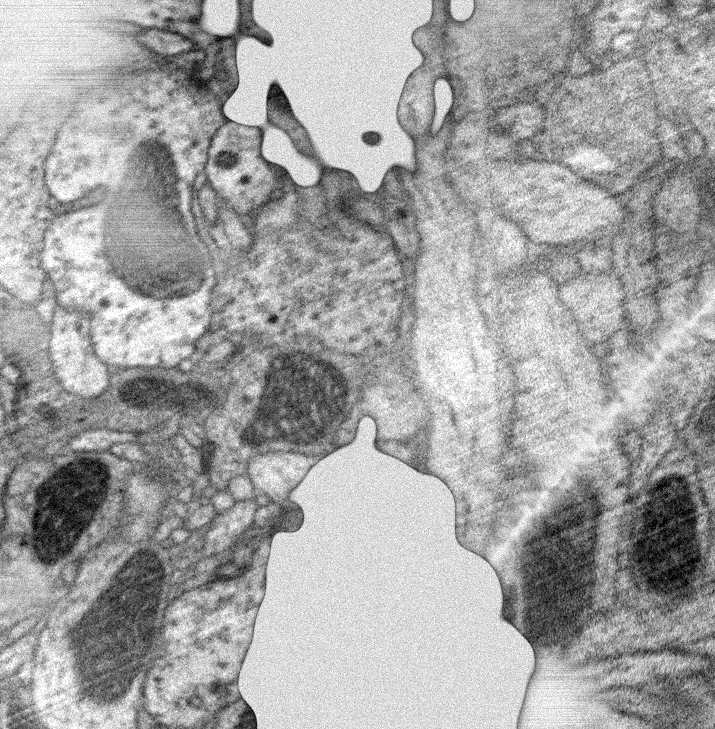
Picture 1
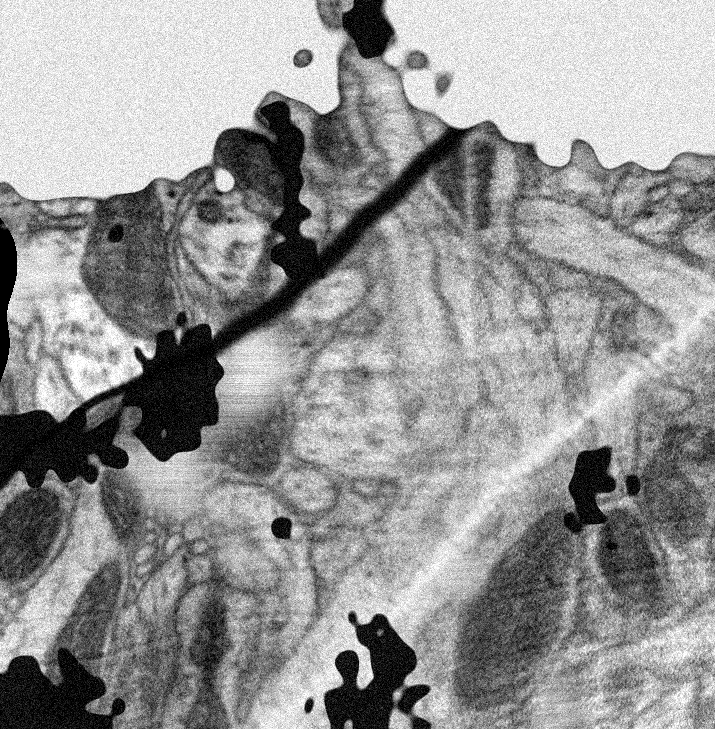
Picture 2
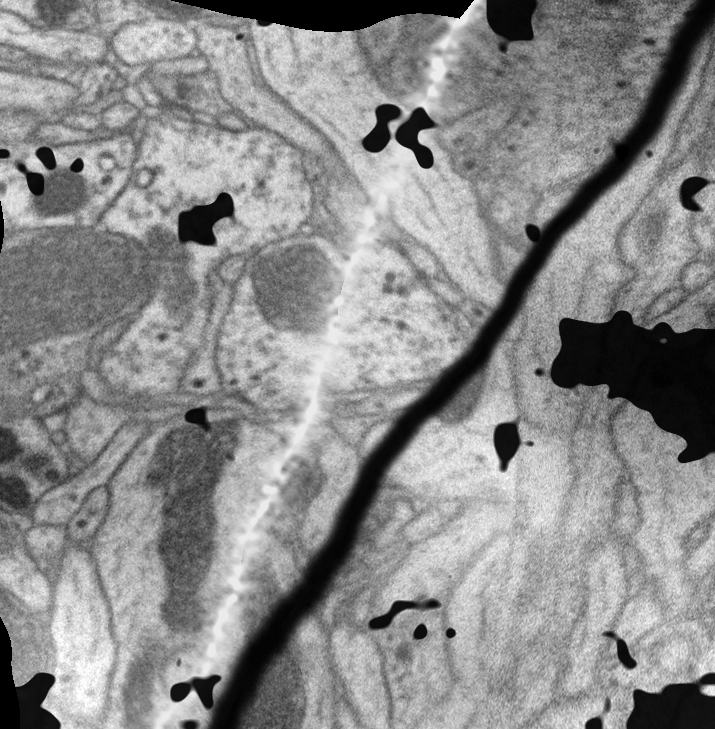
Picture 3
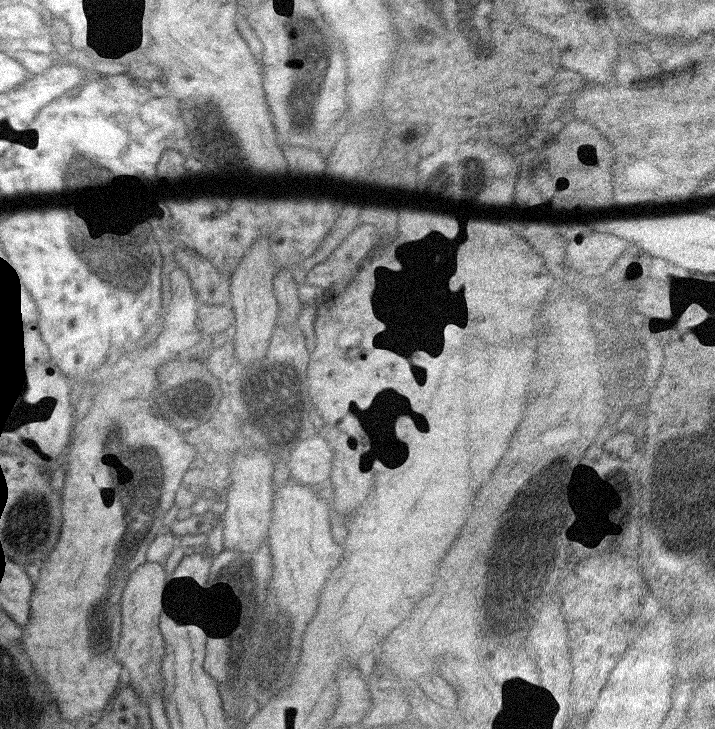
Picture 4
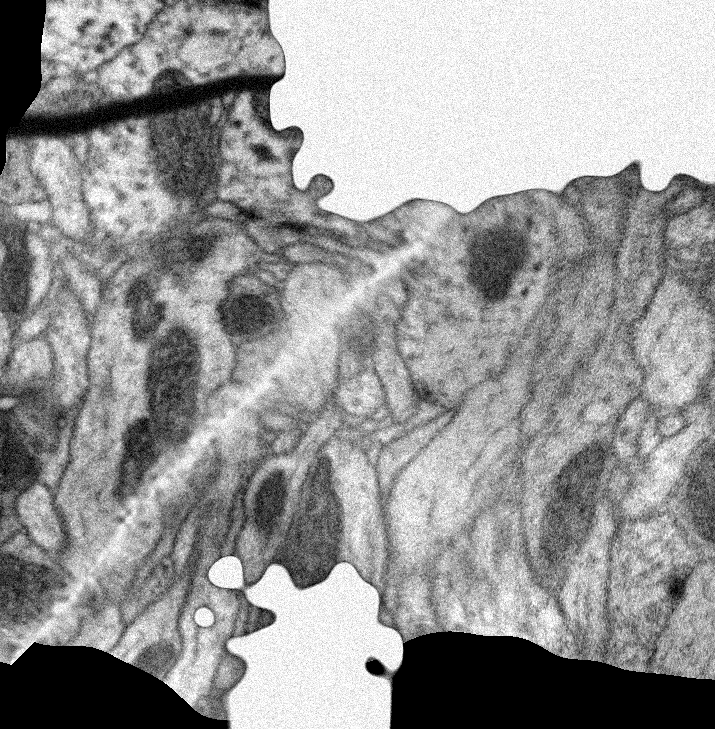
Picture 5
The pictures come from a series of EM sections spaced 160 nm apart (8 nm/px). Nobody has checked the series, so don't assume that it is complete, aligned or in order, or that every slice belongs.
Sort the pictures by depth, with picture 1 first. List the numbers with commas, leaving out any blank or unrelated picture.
1, 2, 4, 5, 3

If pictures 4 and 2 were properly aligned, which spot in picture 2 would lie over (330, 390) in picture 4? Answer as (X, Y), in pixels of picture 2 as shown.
(312, 419)

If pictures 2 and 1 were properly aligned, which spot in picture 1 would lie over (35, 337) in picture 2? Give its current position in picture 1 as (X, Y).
(49, 317)

